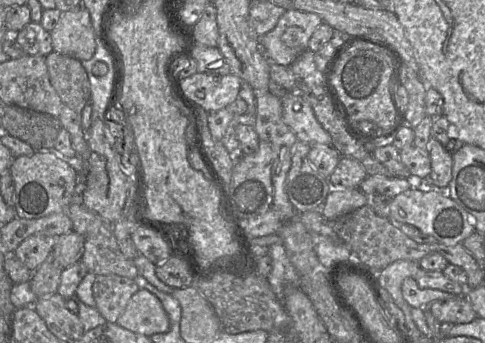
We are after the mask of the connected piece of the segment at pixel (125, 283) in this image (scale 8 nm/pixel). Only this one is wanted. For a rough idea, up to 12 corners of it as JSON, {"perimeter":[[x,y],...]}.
{"perimeter":[[98,275],[96,309],[115,323],[140,288],[133,279]]}

